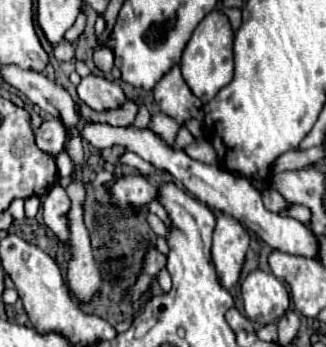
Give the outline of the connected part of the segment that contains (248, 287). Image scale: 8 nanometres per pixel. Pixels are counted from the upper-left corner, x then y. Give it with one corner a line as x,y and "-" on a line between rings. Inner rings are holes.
252,270
244,278
240,292
246,316
260,326
276,322
290,306
288,290
270,272

